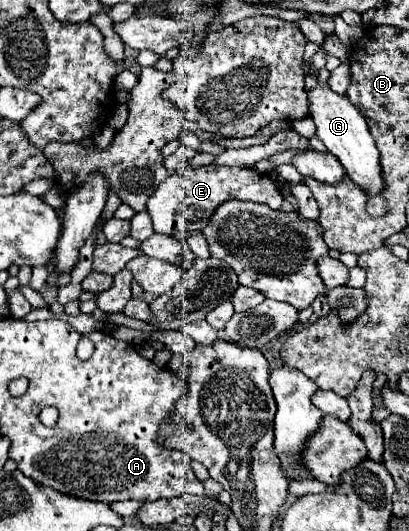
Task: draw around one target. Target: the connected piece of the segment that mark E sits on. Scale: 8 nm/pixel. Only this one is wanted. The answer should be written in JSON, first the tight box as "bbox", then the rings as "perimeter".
{"bbox":[147,166,281,236],"perimeter":[[[203,166],[197,170],[189,170],[185,176],[171,174],[165,182],[157,186],[153,196],[147,200],[147,212],[153,222],[153,230],[157,234],[175,236],[177,234],[177,220],[185,218],[187,222],[197,220],[197,230],[209,222],[215,208],[231,198],[251,200],[259,204],[267,204],[269,208],[279,208],[281,194],[279,188],[271,182],[267,174],[259,174],[251,168],[225,168],[225,166]]]}

